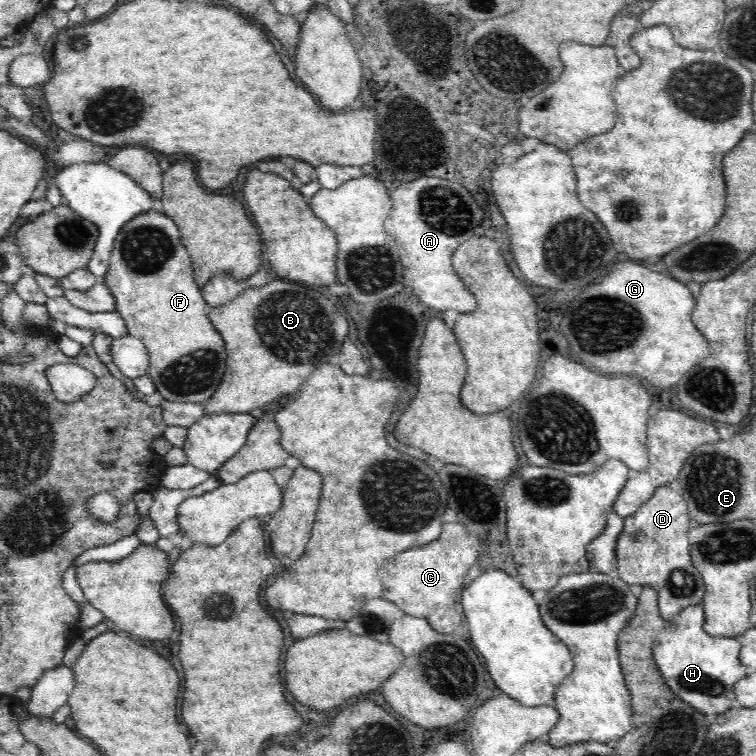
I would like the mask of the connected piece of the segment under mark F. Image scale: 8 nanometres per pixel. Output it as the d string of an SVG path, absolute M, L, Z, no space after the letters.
M160 208L148 210L147 213L138 214L131 218L118 231L116 240L112 248L110 260L106 274L102 278L106 288L115 300L115 312L124 320L127 328L127 334L139 338L145 345L149 354L149 369L147 374L152 378L155 390L158 391L165 400L170 402L204 402L210 398L214 391L218 388L222 376L224 376L224 364L226 364L226 352L224 352L224 342L222 336L214 330L214 326L210 326L209 309L206 301L203 299L201 288L196 284L194 276L194 267L190 253L186 246L182 243L181 234L176 223L168 216L162 214Z

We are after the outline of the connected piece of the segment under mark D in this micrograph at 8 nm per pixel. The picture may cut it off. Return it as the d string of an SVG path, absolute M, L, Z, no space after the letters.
M668 485L659 486L656 492L634 514L625 517L620 534L616 537L614 552L616 555L617 574L626 583L651 586L658 593L658 608L661 617L671 621L683 608L702 605L705 595L705 584L702 575L692 564L690 556L689 512L686 510L681 490L673 490Z

